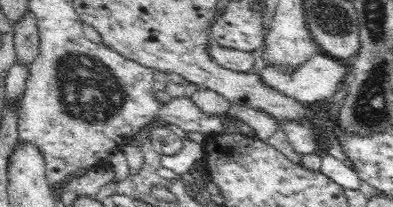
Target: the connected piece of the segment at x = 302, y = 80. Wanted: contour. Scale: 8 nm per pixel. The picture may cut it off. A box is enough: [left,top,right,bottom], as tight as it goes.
[259,54,349,103]

